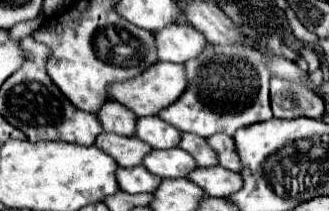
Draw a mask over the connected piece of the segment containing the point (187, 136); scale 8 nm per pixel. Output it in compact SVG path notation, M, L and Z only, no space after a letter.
M183 133L183 139L179 143L181 149L185 149L187 153L191 153L197 161L199 167L211 167L217 165L217 153L213 151L213 147L207 143L207 139L193 135L193 133Z

